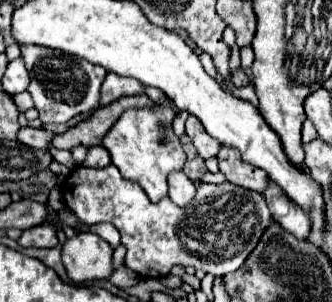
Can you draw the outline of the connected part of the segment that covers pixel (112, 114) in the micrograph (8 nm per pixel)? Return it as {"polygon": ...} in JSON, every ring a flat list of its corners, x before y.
{"polygon":[[145,94,123,96,111,104,95,110,85,122,77,124,75,128,67,130,65,134,59,134,57,138,53,138,53,146,63,148,63,150,71,150,75,146,85,146,85,148,97,146,103,142,105,134,111,130,115,120,119,120,119,116,127,108,153,108,153,106,155,106,155,102]]}

